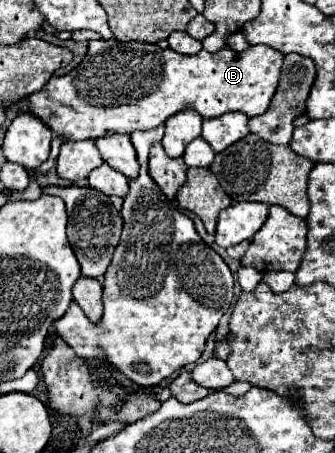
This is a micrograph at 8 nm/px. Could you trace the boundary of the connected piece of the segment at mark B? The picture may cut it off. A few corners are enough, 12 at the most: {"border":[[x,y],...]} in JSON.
{"border":[[89,41],[25,97],[63,139],[267,111],[283,55]]}

